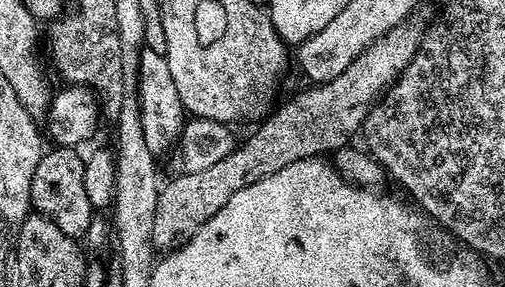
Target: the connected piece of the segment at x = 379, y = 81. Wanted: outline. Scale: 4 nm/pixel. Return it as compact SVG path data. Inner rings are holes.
M417 17L404 19L395 29L383 33L383 37L363 49L339 77L329 83L306 86L306 91L283 104L270 119L262 121L258 131L251 132L236 150L223 157L223 161L215 161L211 169L190 175L178 174L178 179L171 180L166 187L164 184L157 192L154 248L168 253L182 247L207 220L223 209L223 205L227 205L227 201L231 201L231 197L235 197L235 193L239 193L239 189L247 189L247 185L255 185L255 181L279 173L279 169L287 169L287 165L300 159L329 157L350 146L354 142L353 134L364 128L365 118L374 103L417 56L421 36L426 31L426 24L421 24Z

